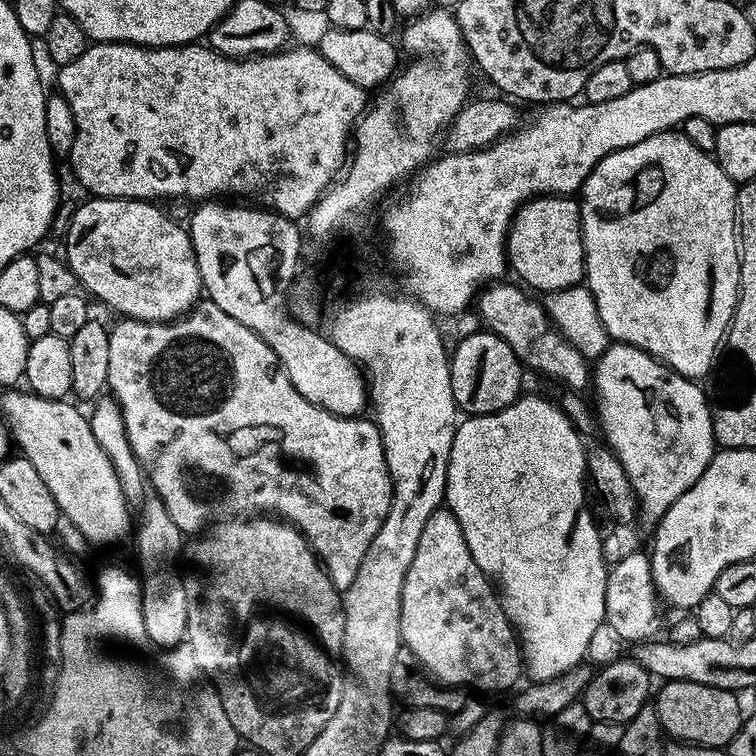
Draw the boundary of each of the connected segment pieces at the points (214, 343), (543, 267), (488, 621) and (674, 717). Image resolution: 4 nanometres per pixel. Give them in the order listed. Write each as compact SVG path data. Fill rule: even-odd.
M204 298L197 302L190 311L185 312L183 316L167 322L149 322L146 320L130 320L127 318L117 319L116 325L108 328L108 337L110 338L110 374L108 375L107 391L110 393L115 405L120 409L122 414L122 422L126 438L130 440L130 446L134 450L134 454L138 458L138 462L145 470L147 479L154 487L155 495L159 496L160 501L170 510L170 516L174 518L174 522L178 522L178 526L186 534L203 533L212 527L213 524L219 524L226 520L234 520L237 518L283 518L287 523L293 524L295 528L300 529L308 540L309 544L316 551L316 555L320 558L320 563L328 571L328 577L331 578L333 586L337 590L347 590L348 587L358 578L358 566L362 566L362 558L366 558L366 550L370 550L370 542L374 542L374 534L378 534L378 530L382 526L382 522L386 518L386 514L390 510L390 502L392 501L392 479L390 478L390 470L386 466L386 454L382 446L382 438L380 432L376 429L375 423L371 419L357 418L355 416L335 416L326 410L322 410L318 406L314 406L314 402L306 402L306 398L302 398L302 394L298 394L298 390L294 390L294 386L290 382L290 378L286 374L286 370L280 368L278 358L274 354L274 350L270 350L270 346L266 346L266 342L262 342L262 338L258 334L254 334L254 330L250 330L246 326L242 326L242 322L237 322L235 318L230 318L230 314L226 314L226 310L220 309L213 300Z
M538 196L521 204L508 227L507 267L516 271L517 281L525 280L520 282L529 289L537 288L532 289L537 293L551 294L579 285L585 279L579 203L568 196Z
M447 507L437 508L434 514L430 514L430 522L422 526L422 538L418 538L418 550L414 550L414 562L410 562L410 570L406 574L406 582L402 586L402 614L400 615L400 638L403 647L409 648L418 658L418 662L428 671L428 675L439 680L445 686L465 686L473 684L484 692L504 692L512 688L522 676L522 649L518 643L518 637L512 630L512 624L506 618L506 614L500 605L500 597L484 571L474 562L470 554L470 546L466 546L466 538L462 538L462 526L458 526L458 518L448 511Z
M681 680L661 683L659 688L654 696L654 711L660 719L661 729L667 735L669 732L673 741L699 744L701 748L723 749L731 745L742 723L741 697L737 693L718 690L714 686L702 686L698 682Z

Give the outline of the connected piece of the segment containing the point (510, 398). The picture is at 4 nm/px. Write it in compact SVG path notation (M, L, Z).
M487 330L476 331L469 336L461 336L456 340L456 349L450 352L452 365L452 393L457 409L468 416L485 416L501 412L515 400L520 399L520 359L498 338Z

